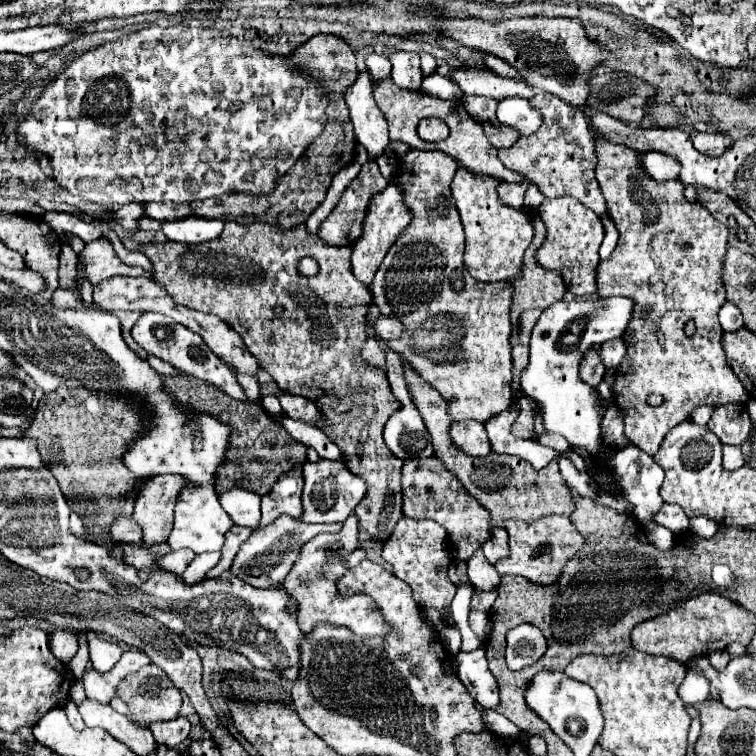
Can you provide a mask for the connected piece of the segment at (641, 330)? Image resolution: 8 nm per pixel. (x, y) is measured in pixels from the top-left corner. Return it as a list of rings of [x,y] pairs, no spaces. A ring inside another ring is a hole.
[[[605,140],[595,142],[597,150],[597,180],[601,186],[601,192],[607,200],[609,216],[613,218],[617,230],[619,230],[619,242],[615,252],[607,260],[599,262],[597,268],[597,294],[601,298],[611,296],[627,296],[633,300],[633,314],[627,324],[627,334],[623,334],[627,356],[619,364],[615,372],[615,384],[613,384],[613,398],[617,406],[623,412],[625,418],[625,438],[639,450],[647,452],[649,456],[655,456],[655,452],[661,446],[661,440],[665,434],[685,422],[693,408],[707,404],[707,406],[721,406],[729,402],[745,404],[749,400],[747,390],[731,372],[731,366],[727,364],[721,336],[723,328],[717,320],[719,308],[727,302],[725,296],[725,284],[723,284],[723,256],[727,254],[727,238],[729,230],[725,224],[715,220],[707,208],[703,208],[699,202],[691,204],[683,194],[683,184],[679,180],[671,182],[655,182],[651,180],[643,168],[639,166],[639,152],[609,144]],[[687,322],[695,322],[695,334],[687,336],[685,326]],[[657,394],[661,396],[661,404],[653,406],[649,398]]]

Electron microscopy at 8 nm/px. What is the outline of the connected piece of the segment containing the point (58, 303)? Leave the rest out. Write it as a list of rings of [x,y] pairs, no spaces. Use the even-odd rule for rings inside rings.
[[[61,288],[55,290],[51,302],[55,304],[55,308],[73,308],[73,310],[79,310],[83,306],[83,302],[77,300],[71,290],[61,290]]]

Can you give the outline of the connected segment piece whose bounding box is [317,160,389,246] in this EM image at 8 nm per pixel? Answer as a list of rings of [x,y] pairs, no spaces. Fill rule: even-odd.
[[[369,160],[369,162],[361,168],[359,176],[357,176],[357,178],[349,184],[349,188],[343,192],[343,196],[341,196],[339,204],[335,206],[335,210],[321,222],[317,236],[319,236],[323,242],[331,244],[331,246],[351,246],[351,244],[361,236],[361,228],[363,228],[363,220],[365,220],[365,212],[367,212],[369,200],[371,200],[377,192],[381,192],[383,188],[387,188],[387,184],[389,184],[389,182],[381,176],[377,162],[375,162],[375,160]]]

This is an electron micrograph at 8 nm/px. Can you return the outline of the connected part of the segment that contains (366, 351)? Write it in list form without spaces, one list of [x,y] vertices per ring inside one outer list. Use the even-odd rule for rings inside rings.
[[[373,338],[373,340],[367,340],[363,344],[363,350],[361,350],[361,356],[363,360],[367,360],[369,366],[377,366],[381,370],[385,370],[385,354],[383,350],[379,348],[379,342]]]

